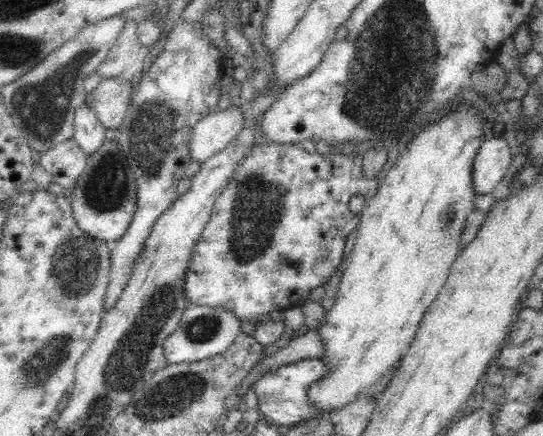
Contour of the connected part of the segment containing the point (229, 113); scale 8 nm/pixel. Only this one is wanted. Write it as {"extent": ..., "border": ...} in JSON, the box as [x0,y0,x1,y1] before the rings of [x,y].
{"extent":[188,105,243,164],"border":[[[234,105],[225,111],[205,115],[193,126],[188,139],[192,161],[202,164],[221,151],[242,130],[243,122],[243,113]]]}

